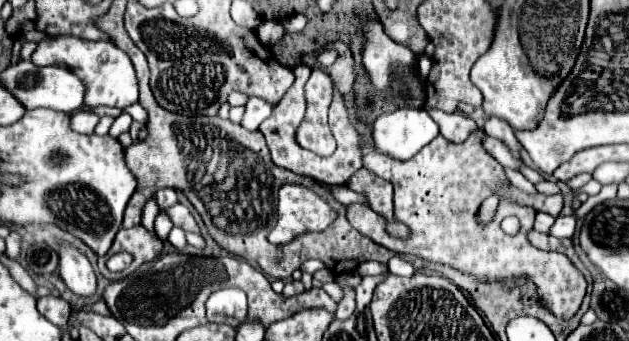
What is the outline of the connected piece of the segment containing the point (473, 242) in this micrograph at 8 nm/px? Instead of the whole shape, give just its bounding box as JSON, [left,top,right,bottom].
[347,130,587,318]

